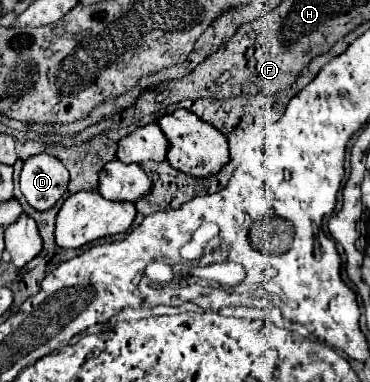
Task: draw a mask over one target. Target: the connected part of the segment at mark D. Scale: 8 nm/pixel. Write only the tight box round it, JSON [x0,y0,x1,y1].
[20,154,68,212]

